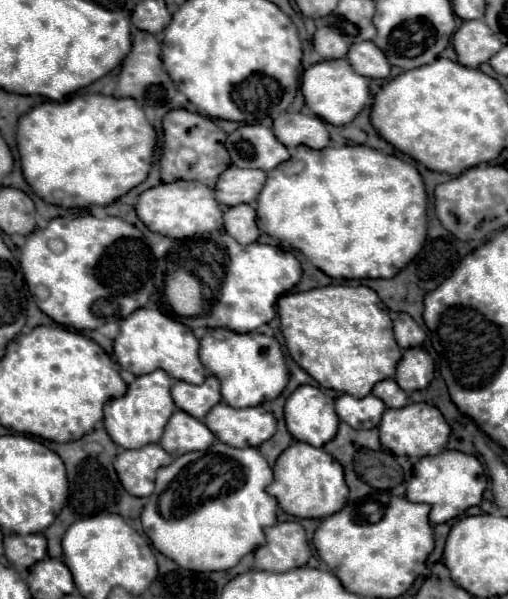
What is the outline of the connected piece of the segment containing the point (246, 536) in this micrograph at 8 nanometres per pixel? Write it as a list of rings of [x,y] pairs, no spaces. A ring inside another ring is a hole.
[[[217,440],[209,450],[189,452],[185,456],[179,456],[169,468],[159,470],[157,488],[149,496],[141,514],[143,530],[161,554],[175,560],[185,570],[195,570],[195,572],[229,570],[245,554],[263,546],[265,544],[263,528],[273,526],[277,522],[277,516],[275,516],[277,500],[265,492],[265,488],[271,482],[273,482],[273,470],[257,448],[251,448],[251,446],[233,448]],[[171,486],[177,486],[173,494],[175,498],[173,506],[159,506],[161,494],[165,494]]]

